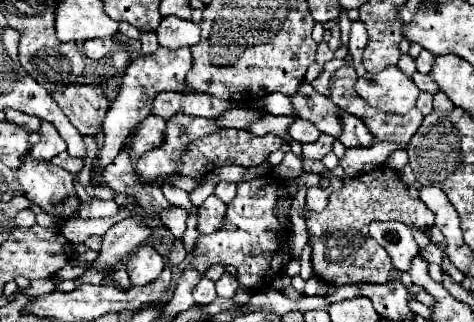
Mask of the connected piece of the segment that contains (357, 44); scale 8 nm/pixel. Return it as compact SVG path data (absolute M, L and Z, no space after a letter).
M360 20L351 23L350 31L350 54L353 58L353 67L358 77L363 76L367 71L362 62L362 50L368 44L368 33L365 24Z

